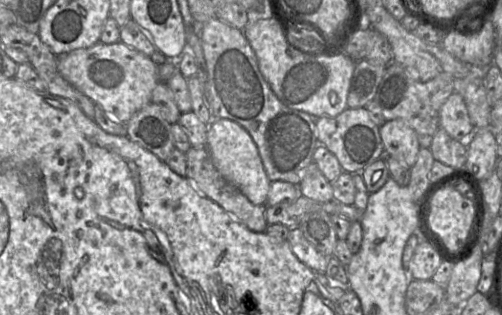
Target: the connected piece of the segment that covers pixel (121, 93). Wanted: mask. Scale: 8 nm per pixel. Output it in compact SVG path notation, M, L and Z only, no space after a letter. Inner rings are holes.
M98 42L89 48L57 56L57 67L65 80L121 123L127 123L134 114L151 103L152 92L160 82L159 66L122 42Z

